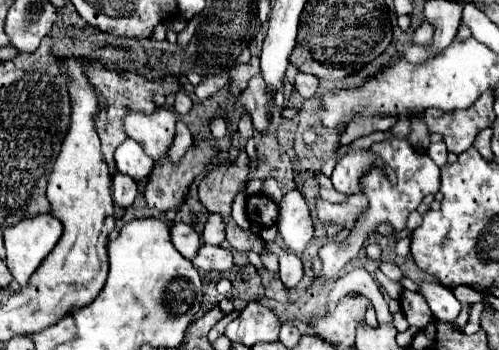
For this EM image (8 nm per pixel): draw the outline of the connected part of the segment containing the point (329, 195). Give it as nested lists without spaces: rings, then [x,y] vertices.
[[[320,176],[320,196],[328,202],[344,202],[346,200],[346,196],[342,196],[340,192],[334,190],[330,178],[326,178],[326,176]]]

